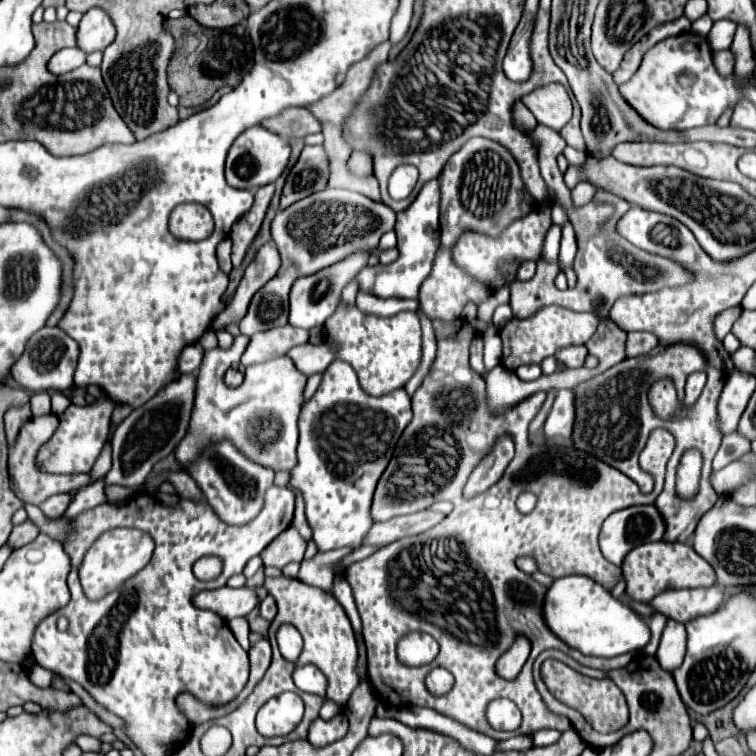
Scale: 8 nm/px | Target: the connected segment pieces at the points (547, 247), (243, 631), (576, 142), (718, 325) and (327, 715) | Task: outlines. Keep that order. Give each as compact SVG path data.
M551 225L547 237L545 237L545 245L543 245L543 259L557 263L557 255L559 255L559 241L561 241L561 225Z
M235 617L235 619L231 619L231 621L229 621L229 629L233 631L233 635L237 641L248 641L250 628L245 617Z
M573 101L573 119L561 129L561 135L567 141L567 145L575 147L577 151L585 151L584 138L579 129L579 119L581 119L581 111L579 111L579 105Z
M731 307L715 317L715 333L719 339L723 339L731 331L731 327L739 315L741 315L741 307Z
M323 699L323 707L319 711L321 719L332 719L335 715L339 714L341 709L335 701L329 701L329 699Z

